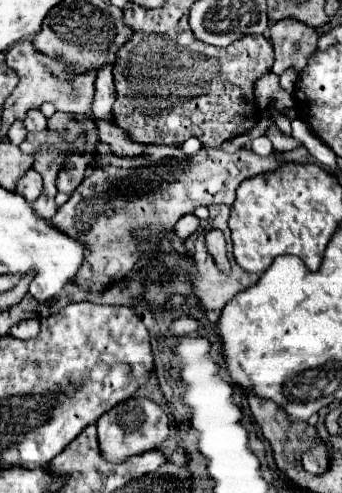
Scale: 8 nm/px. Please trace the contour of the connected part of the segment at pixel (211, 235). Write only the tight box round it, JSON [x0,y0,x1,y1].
[205,230,231,274]

